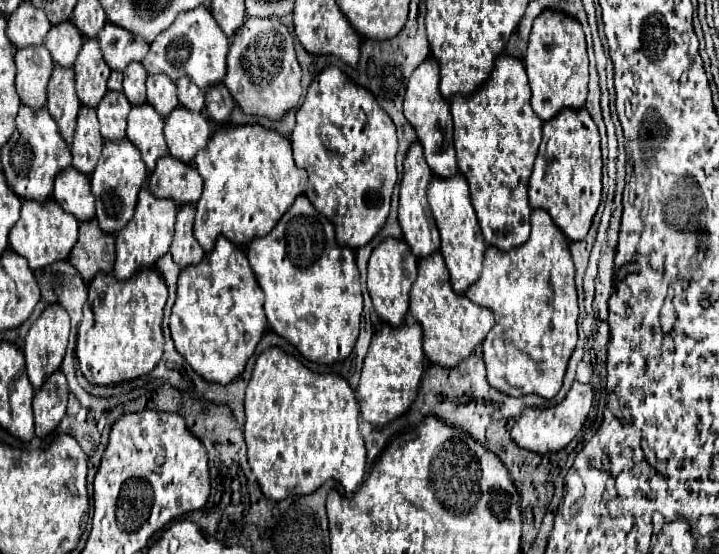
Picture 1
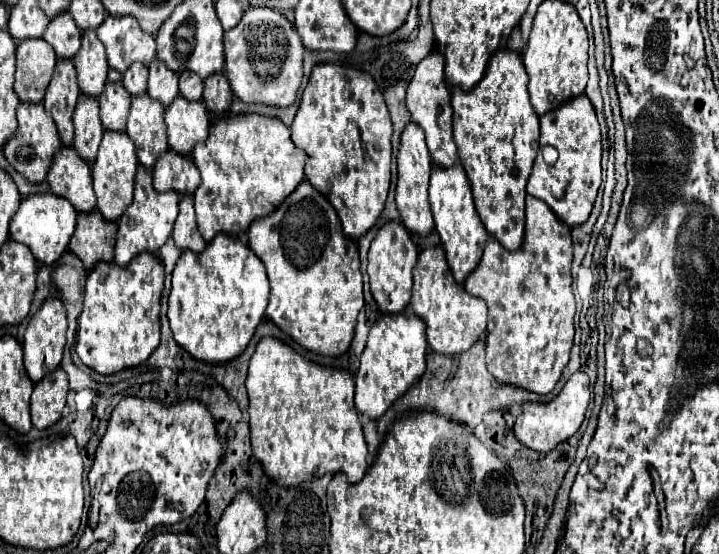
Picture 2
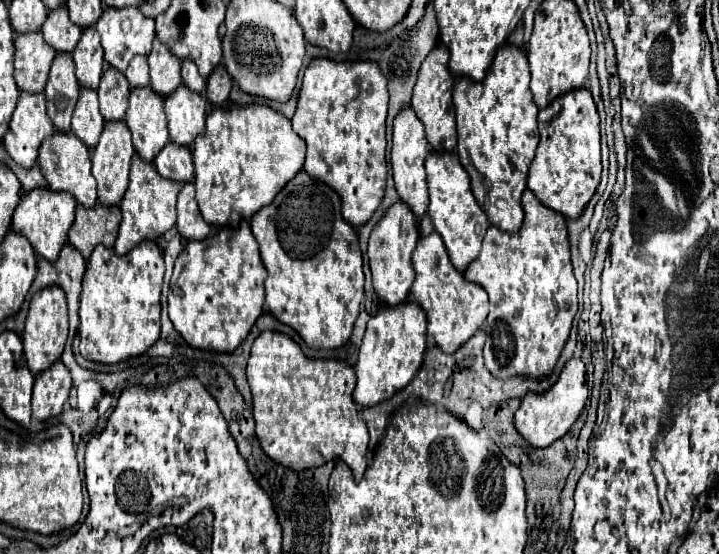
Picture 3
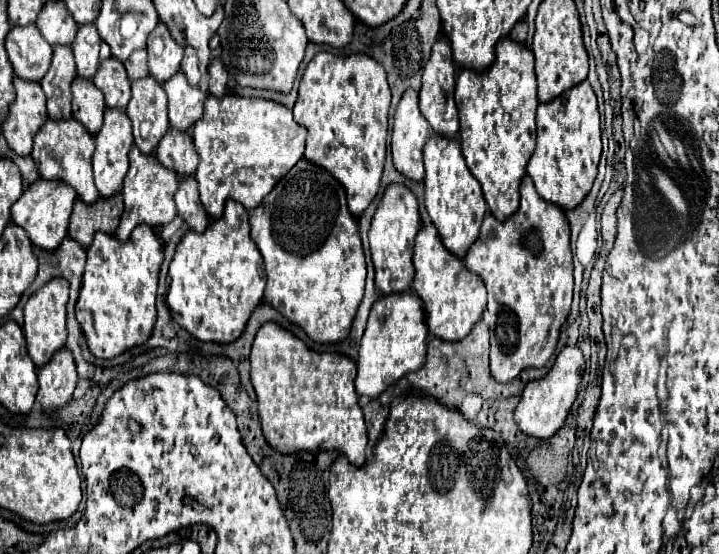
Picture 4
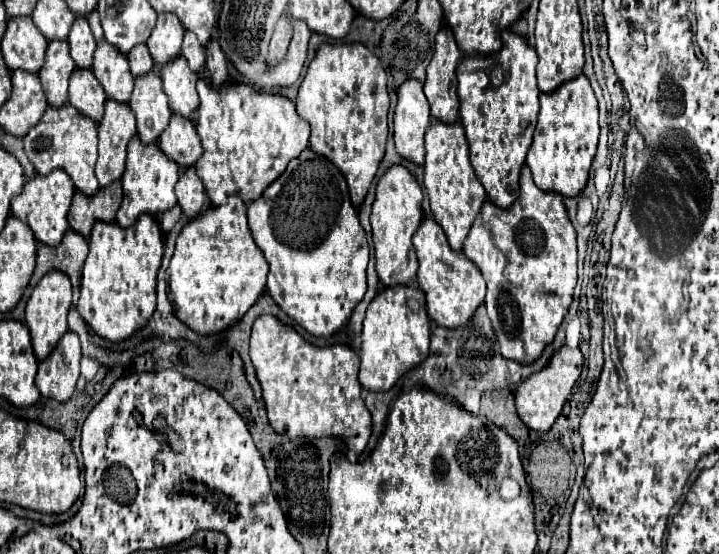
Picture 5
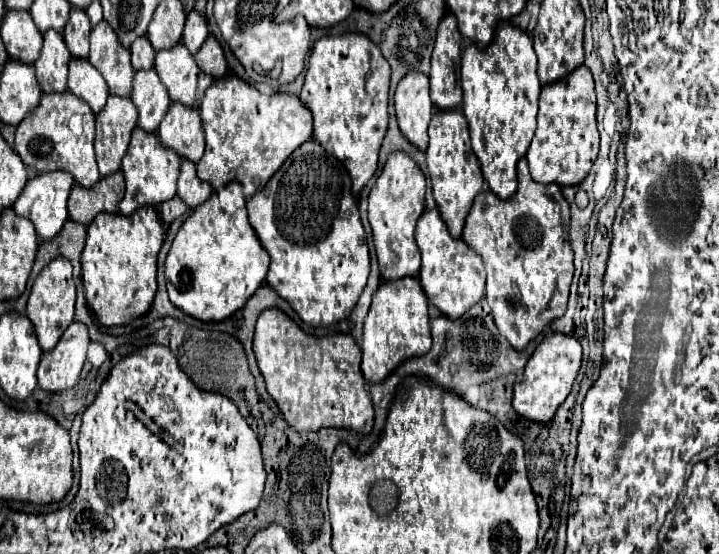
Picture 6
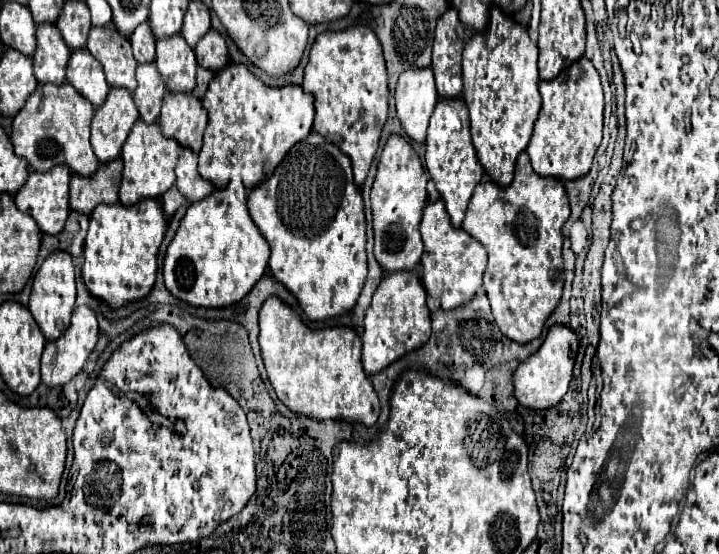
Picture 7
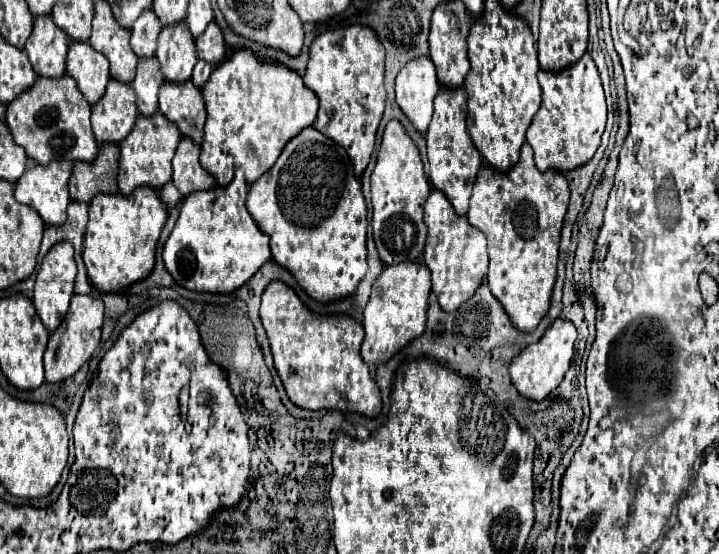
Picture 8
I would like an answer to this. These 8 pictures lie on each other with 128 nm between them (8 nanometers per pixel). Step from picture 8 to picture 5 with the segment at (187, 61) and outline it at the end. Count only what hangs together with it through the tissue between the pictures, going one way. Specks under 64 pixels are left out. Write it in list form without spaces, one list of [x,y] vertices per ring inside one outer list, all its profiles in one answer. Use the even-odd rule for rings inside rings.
[[[176,56],[174,60],[160,66],[158,72],[164,82],[164,92],[168,96],[172,112],[190,118],[192,112],[198,108],[198,76],[190,70],[186,58]]]

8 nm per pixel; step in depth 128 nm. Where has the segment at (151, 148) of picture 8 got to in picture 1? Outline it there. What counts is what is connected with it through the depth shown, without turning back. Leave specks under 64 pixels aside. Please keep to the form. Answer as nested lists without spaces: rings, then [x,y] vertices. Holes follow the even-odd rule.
[[[144,186],[138,194],[138,204],[132,220],[116,234],[116,264],[114,264],[114,276],[118,280],[130,278],[134,270],[140,270],[140,266],[154,266],[160,256],[164,256],[170,248],[172,236],[174,236],[174,222],[176,222],[178,206],[172,200],[158,200],[150,194],[150,190]]]

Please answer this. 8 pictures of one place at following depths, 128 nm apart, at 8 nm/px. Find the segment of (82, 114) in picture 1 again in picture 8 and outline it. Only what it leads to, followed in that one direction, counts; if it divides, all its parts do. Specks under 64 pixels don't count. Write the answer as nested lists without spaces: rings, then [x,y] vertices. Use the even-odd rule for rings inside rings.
[[[72,42],[68,46],[66,74],[76,80],[80,92],[90,104],[96,104],[104,96],[106,84],[110,80],[106,56],[94,52],[88,42]]]

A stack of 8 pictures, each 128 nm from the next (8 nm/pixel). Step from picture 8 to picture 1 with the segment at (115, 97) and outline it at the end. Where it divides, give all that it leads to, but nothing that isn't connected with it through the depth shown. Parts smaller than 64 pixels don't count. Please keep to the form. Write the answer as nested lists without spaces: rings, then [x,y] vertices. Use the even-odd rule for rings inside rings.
[[[106,140],[96,170],[90,174],[92,194],[96,198],[96,220],[102,230],[116,234],[134,216],[138,190],[146,182],[146,166],[134,144],[124,140]]]

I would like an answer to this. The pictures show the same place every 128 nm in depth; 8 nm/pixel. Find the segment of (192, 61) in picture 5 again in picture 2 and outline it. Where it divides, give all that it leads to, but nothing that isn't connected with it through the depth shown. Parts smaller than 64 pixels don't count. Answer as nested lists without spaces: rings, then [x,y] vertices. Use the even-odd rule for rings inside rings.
[[[184,70],[180,74],[180,94],[188,100],[202,100],[202,88],[204,88],[204,82],[198,74],[190,72],[190,70]]]

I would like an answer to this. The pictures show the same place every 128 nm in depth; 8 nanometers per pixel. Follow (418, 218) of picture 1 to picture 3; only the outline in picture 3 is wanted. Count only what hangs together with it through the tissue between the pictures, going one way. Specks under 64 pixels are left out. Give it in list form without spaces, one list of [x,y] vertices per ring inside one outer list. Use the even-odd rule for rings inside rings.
[[[406,106],[398,112],[394,118],[394,134],[392,134],[392,152],[390,152],[390,164],[392,164],[392,174],[396,182],[396,190],[400,198],[414,210],[416,218],[422,218],[422,214],[428,208],[428,188],[426,188],[426,172],[424,172],[424,160],[426,154],[430,152],[430,144],[424,134],[424,126],[418,120],[416,112]]]

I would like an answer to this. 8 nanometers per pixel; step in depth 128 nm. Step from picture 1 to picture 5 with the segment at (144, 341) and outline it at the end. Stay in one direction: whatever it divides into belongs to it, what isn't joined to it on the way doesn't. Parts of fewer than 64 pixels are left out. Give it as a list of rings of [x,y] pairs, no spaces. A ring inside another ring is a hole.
[[[142,214],[128,228],[122,228],[116,222],[96,222],[88,236],[88,246],[90,252],[82,268],[82,290],[78,300],[78,312],[98,336],[108,338],[112,342],[124,340],[132,336],[138,328],[142,328],[156,308],[156,274],[164,252],[162,228],[150,214]]]

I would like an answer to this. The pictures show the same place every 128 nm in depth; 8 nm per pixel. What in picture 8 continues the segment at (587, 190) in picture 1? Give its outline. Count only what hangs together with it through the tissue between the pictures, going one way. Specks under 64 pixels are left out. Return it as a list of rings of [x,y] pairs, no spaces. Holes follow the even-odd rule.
[[[584,54],[576,64],[566,66],[558,72],[540,70],[538,80],[542,86],[542,104],[536,112],[526,142],[534,150],[538,170],[566,172],[574,166],[588,162],[600,146],[600,136],[606,126],[606,100],[598,68],[590,54]]]

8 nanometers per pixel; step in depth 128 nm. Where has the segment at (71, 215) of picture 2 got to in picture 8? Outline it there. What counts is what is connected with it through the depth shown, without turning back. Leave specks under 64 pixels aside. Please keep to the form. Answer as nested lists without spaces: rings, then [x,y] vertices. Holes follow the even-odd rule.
[[[52,160],[50,164],[42,166],[42,164],[34,164],[32,168],[28,168],[20,180],[14,184],[16,190],[16,200],[20,204],[28,204],[32,206],[40,218],[46,224],[60,224],[66,220],[66,208],[70,204],[70,194],[68,194],[68,180],[72,174],[72,166],[74,162],[70,160]]]

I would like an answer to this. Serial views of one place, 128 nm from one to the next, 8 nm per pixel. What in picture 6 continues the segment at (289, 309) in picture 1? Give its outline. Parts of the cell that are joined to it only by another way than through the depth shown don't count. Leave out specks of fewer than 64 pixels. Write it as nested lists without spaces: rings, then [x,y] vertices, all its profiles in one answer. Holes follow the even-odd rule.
[[[308,140],[304,142],[300,148],[296,148],[290,158],[282,164],[282,168],[268,180],[268,184],[256,192],[250,200],[248,200],[248,218],[250,218],[250,224],[252,228],[256,230],[262,246],[268,250],[270,254],[270,270],[268,270],[268,276],[266,276],[266,282],[270,286],[274,286],[274,290],[278,290],[278,294],[290,302],[290,306],[296,310],[296,314],[302,318],[302,322],[306,322],[308,326],[328,326],[328,324],[334,324],[334,322],[340,322],[344,318],[350,316],[350,312],[354,310],[356,302],[358,302],[358,296],[360,292],[364,290],[366,286],[366,278],[368,278],[368,272],[370,272],[370,254],[368,254],[368,244],[366,244],[366,238],[364,238],[364,228],[362,228],[362,222],[360,222],[360,212],[358,212],[358,202],[356,202],[356,196],[352,194],[352,184],[350,184],[350,176],[348,176],[348,170],[346,166],[336,158],[332,156],[330,152],[326,152],[316,140]]]

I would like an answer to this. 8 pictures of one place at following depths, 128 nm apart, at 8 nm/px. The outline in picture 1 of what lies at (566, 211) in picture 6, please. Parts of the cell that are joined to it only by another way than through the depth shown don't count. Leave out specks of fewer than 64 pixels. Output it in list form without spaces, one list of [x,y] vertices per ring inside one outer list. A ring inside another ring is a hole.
[[[542,208],[532,210],[532,232],[524,246],[510,252],[488,246],[484,270],[466,290],[466,298],[494,312],[496,324],[488,332],[482,350],[488,382],[510,396],[538,394],[554,398],[576,346],[578,298],[574,286],[574,264],[568,238]]]

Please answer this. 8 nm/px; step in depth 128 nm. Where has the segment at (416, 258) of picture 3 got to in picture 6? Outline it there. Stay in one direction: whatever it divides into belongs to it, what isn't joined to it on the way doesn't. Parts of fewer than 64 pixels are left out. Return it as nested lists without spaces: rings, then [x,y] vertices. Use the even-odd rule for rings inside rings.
[[[426,210],[416,224],[416,244],[422,252],[420,284],[426,292],[430,304],[434,304],[444,316],[460,318],[470,306],[474,306],[484,296],[486,270],[482,256],[478,256],[464,240],[452,238],[448,232],[440,210]]]

